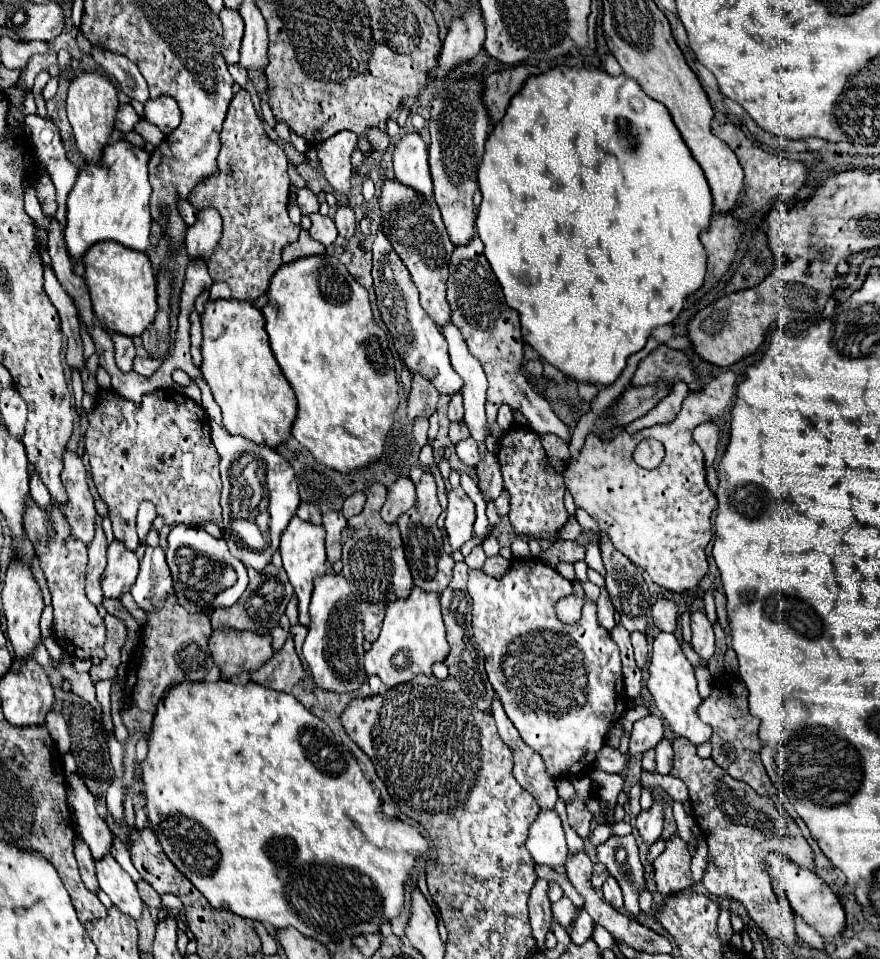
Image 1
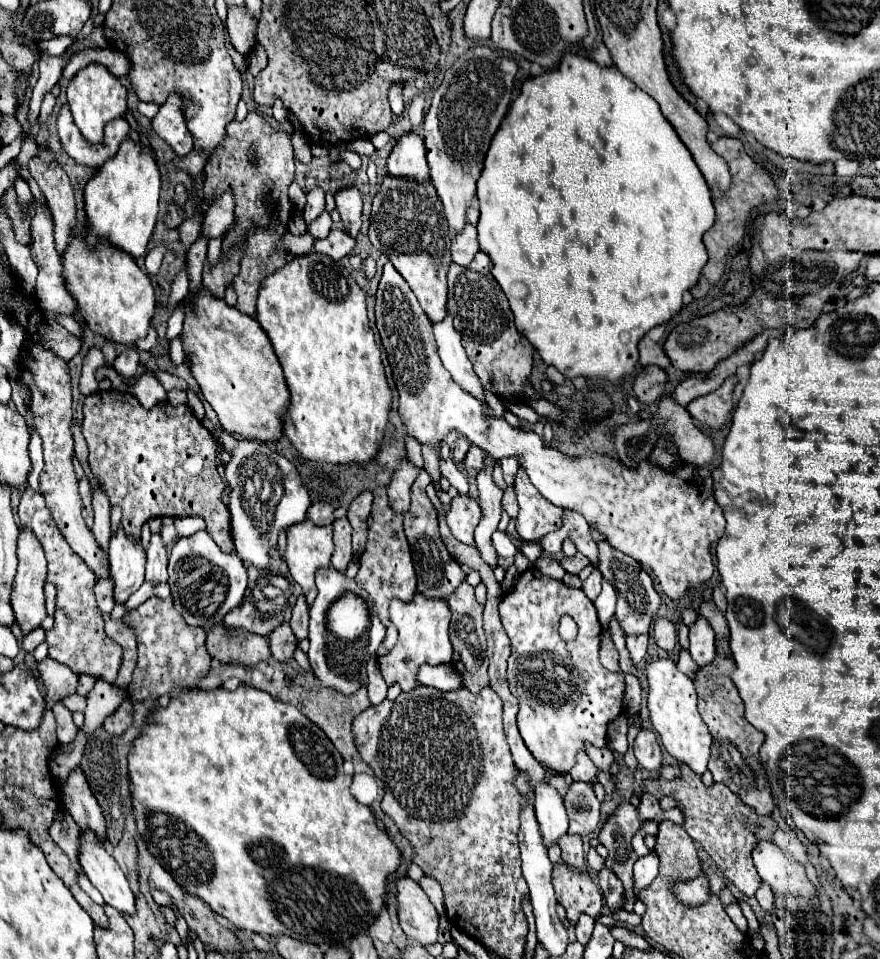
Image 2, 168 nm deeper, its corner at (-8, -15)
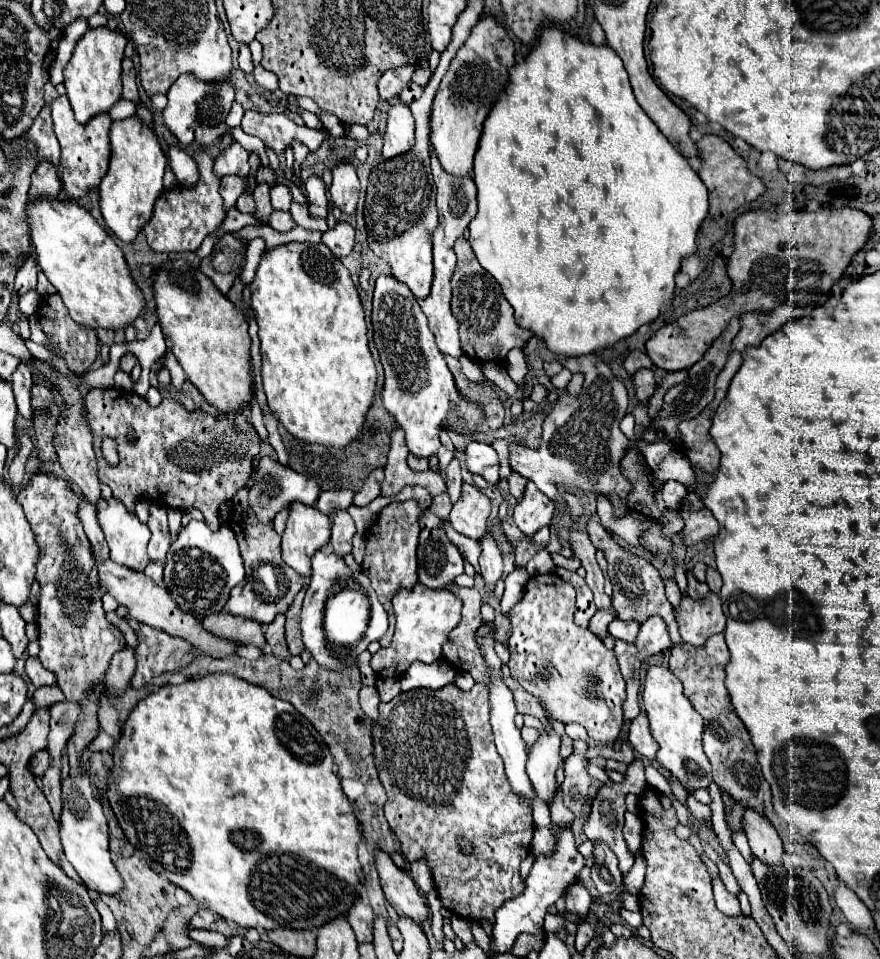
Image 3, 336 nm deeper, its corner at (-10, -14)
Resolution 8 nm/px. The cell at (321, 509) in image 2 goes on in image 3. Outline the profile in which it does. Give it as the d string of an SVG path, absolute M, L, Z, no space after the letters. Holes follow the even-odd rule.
M341 488L341 490L327 490L321 492L319 500L317 500L317 508L325 510L325 514L331 514L331 510L347 510L353 504L353 490Z

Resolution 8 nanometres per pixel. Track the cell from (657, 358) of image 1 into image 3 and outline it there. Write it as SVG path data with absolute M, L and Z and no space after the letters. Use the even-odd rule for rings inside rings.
M637 370L633 374L633 384L635 384L635 398L639 400L639 404L647 404L651 394L655 392L655 378L651 370Z

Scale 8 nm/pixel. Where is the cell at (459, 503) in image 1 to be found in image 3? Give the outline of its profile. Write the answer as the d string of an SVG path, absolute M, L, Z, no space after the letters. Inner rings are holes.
M463 482L461 498L451 508L449 522L459 534L469 536L473 540L479 540L487 532L489 512L491 512L489 498L473 484Z

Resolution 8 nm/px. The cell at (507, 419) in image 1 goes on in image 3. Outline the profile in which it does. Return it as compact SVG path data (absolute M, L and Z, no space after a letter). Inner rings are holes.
M461 356L461 372L471 380L471 382L481 382L483 380L483 372L481 372L481 368L479 368L479 364L475 362L475 360L471 360L469 356Z

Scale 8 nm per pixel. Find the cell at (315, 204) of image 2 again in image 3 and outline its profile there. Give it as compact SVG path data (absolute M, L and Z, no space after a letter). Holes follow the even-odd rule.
M311 176L305 182L305 196L309 202L309 212L313 216L327 216L327 196L325 196L325 184L321 176Z

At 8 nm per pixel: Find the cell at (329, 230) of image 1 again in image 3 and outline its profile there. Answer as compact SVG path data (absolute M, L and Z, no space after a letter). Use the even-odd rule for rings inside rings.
M337 222L335 228L331 228L323 234L323 244L327 244L337 258L343 258L343 256L351 254L351 250L353 250L355 228L349 226L347 222Z

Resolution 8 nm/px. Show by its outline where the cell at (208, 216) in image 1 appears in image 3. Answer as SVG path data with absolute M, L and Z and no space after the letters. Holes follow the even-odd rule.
M223 176L221 178L221 196L223 196L225 210L235 206L237 198L245 192L243 182L245 182L245 178L241 178L241 176Z

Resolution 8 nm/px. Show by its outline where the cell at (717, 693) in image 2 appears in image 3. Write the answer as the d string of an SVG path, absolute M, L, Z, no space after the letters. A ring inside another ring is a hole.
M715 634L707 640L705 646L699 648L691 644L673 644L669 656L669 670L681 680L683 694L691 698L693 708L707 722L703 730L703 742L705 742L705 754L713 766L713 782L721 790L727 790L737 802L763 814L763 800L769 792L769 784L761 774L761 766L757 762L757 754L749 732L745 730L743 722L733 714L733 706L723 682L727 662L729 662L729 650L725 638L723 634Z

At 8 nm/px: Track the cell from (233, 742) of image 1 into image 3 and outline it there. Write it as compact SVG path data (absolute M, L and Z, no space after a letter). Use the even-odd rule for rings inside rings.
M207 674L205 678L187 680L181 686L161 686L159 692L145 696L131 710L113 750L113 768L107 782L107 798L117 822L127 840L135 848L143 850L147 864L159 876L165 876L175 886L187 890L203 908L209 908L211 912L223 916L225 920L233 920L243 928L315 930L327 924L327 908L333 908L333 892L357 892L357 874L361 872L357 842L361 840L361 832L357 828L353 806L341 790L339 776L333 772L331 754L307 718L303 718L289 702L273 698L261 686L253 686L229 674Z

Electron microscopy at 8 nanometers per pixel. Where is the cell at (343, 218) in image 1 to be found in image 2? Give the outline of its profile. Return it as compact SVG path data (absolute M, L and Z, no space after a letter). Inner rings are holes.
M355 187L341 189L335 195L335 203L337 203L337 211L341 213L345 231L355 239L361 229L361 209L363 209L361 193Z

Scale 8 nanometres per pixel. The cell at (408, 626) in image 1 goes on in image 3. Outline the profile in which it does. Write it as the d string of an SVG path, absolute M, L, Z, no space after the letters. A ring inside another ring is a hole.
M415 584L411 590L399 590L393 598L395 634L389 648L379 648L371 658L371 668L379 678L399 678L413 662L433 664L441 658L441 646L447 642L449 632L461 620L461 600L447 588L431 590Z

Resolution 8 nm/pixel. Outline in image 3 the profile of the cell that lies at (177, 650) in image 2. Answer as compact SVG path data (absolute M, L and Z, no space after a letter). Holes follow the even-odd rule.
M141 624L135 634L139 638L139 644L135 648L137 668L131 678L133 688L145 686L153 676L159 676L163 672L179 670L197 656L197 650L189 642L167 636L163 630Z

